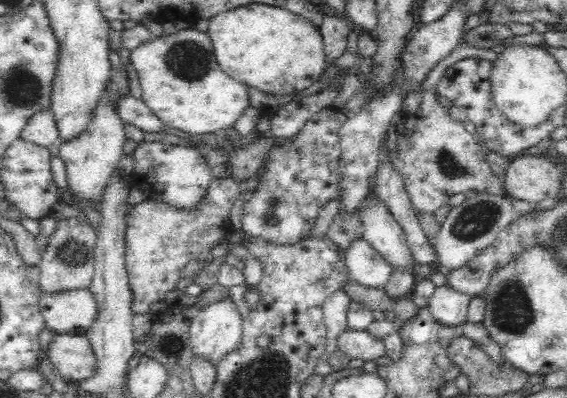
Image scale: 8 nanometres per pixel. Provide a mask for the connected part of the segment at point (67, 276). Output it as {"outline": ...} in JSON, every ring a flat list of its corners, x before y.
{"outline":[[65,218,57,221,56,230,49,236,47,245,38,263,41,271,37,284,40,291,57,293,65,289,87,289,94,275,94,247,96,229,87,221]]}

